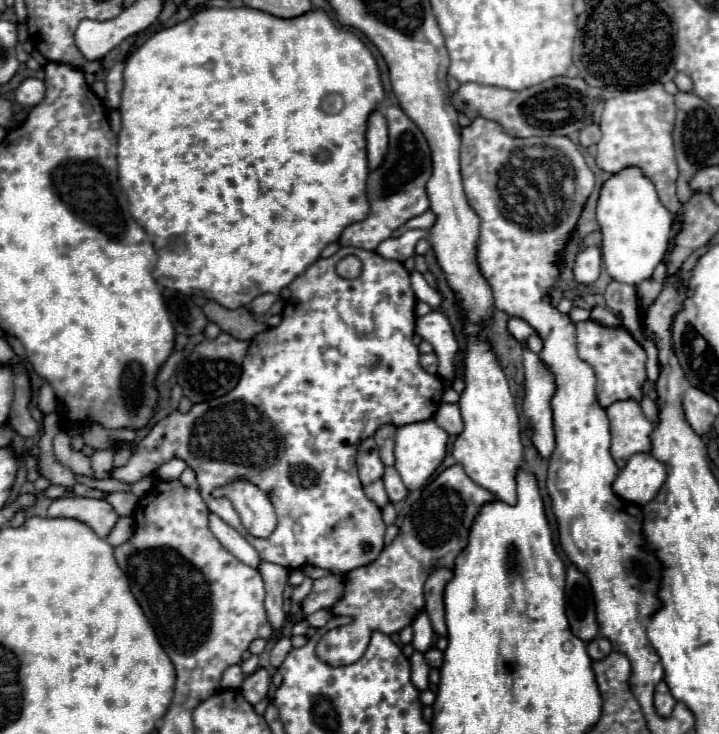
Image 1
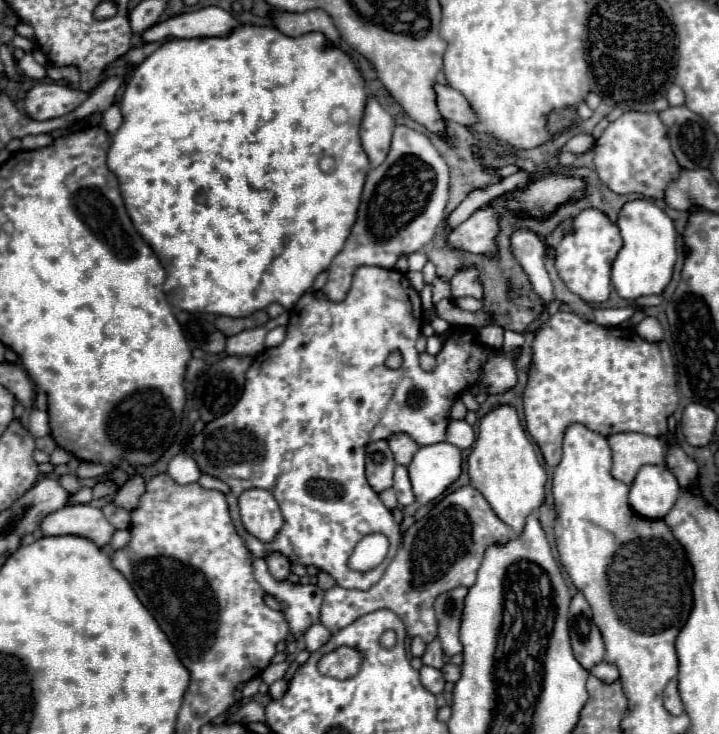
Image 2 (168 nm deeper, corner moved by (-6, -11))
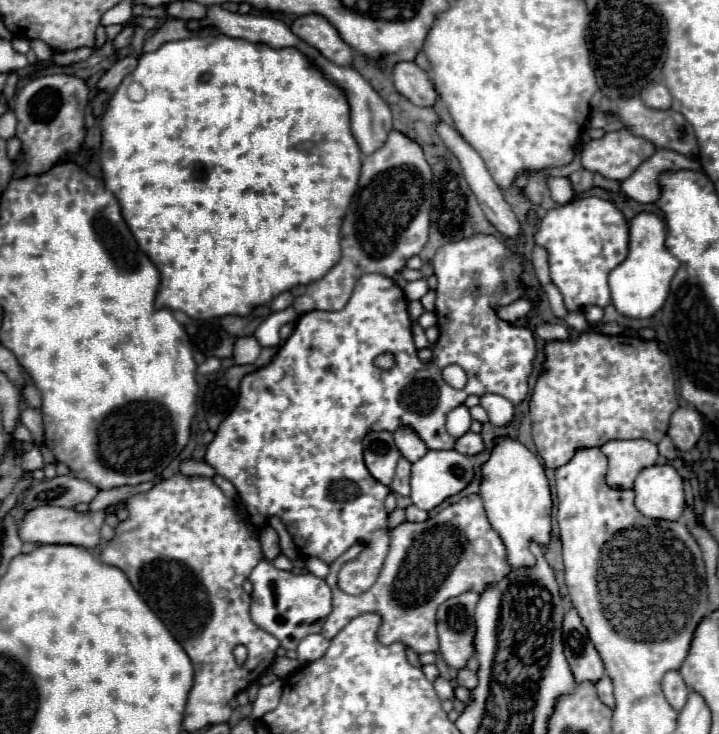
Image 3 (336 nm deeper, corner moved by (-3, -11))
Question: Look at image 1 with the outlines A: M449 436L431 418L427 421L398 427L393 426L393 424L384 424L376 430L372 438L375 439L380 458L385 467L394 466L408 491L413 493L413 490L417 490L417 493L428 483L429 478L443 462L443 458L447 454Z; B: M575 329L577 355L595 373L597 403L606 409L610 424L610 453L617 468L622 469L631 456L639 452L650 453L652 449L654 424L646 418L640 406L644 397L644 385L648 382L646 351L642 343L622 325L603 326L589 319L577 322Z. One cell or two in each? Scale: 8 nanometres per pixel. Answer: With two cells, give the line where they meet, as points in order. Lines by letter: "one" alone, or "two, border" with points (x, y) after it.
A: two, border (397, 427), (394, 434), (394, 465)
B: two, border (639, 403), (633, 399), (616, 400), (606, 409)

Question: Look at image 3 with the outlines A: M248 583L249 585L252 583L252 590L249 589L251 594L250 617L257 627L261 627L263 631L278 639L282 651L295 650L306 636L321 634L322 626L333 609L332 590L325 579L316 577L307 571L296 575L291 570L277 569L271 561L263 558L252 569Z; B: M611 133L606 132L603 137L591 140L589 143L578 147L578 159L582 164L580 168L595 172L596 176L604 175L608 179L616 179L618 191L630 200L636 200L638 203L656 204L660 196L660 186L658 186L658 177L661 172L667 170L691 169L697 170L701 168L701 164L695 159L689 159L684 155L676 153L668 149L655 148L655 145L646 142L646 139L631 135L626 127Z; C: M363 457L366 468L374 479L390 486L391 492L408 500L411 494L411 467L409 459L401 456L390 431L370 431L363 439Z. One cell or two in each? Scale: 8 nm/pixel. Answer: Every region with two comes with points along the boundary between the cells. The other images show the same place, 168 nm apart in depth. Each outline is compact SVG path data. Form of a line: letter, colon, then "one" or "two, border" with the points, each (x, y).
A: one
B: two, border (655, 148), (630, 176), (616, 183)
C: two, border (400, 455), (394, 470), (390, 485)

